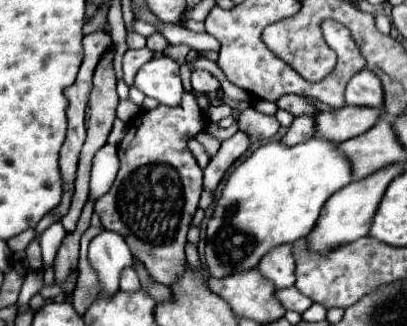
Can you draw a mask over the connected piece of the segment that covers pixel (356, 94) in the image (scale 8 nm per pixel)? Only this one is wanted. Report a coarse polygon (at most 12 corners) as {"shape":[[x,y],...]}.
{"shape":[[363,68],[347,82],[345,104],[383,108],[383,84]]}

